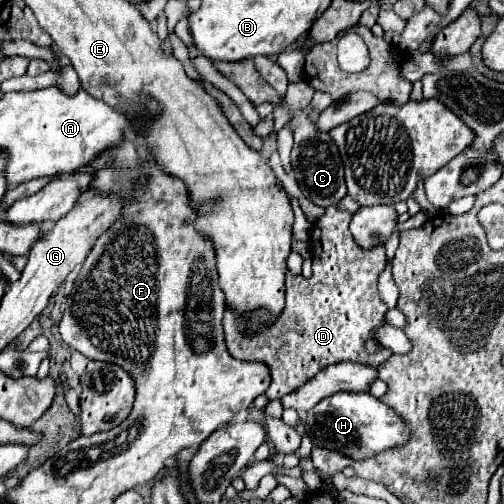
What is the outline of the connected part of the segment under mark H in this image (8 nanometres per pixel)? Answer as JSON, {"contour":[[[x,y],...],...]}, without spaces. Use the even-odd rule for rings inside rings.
{"contour":[[[333,393],[307,411],[305,431],[313,445],[327,447],[349,455],[351,459],[363,459],[377,455],[385,449],[399,447],[407,441],[407,425],[385,403],[369,393]]]}

